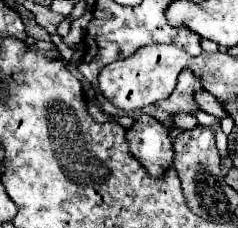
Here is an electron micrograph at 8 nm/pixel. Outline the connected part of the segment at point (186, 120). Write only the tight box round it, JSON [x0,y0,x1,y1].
[174,114,198,130]

